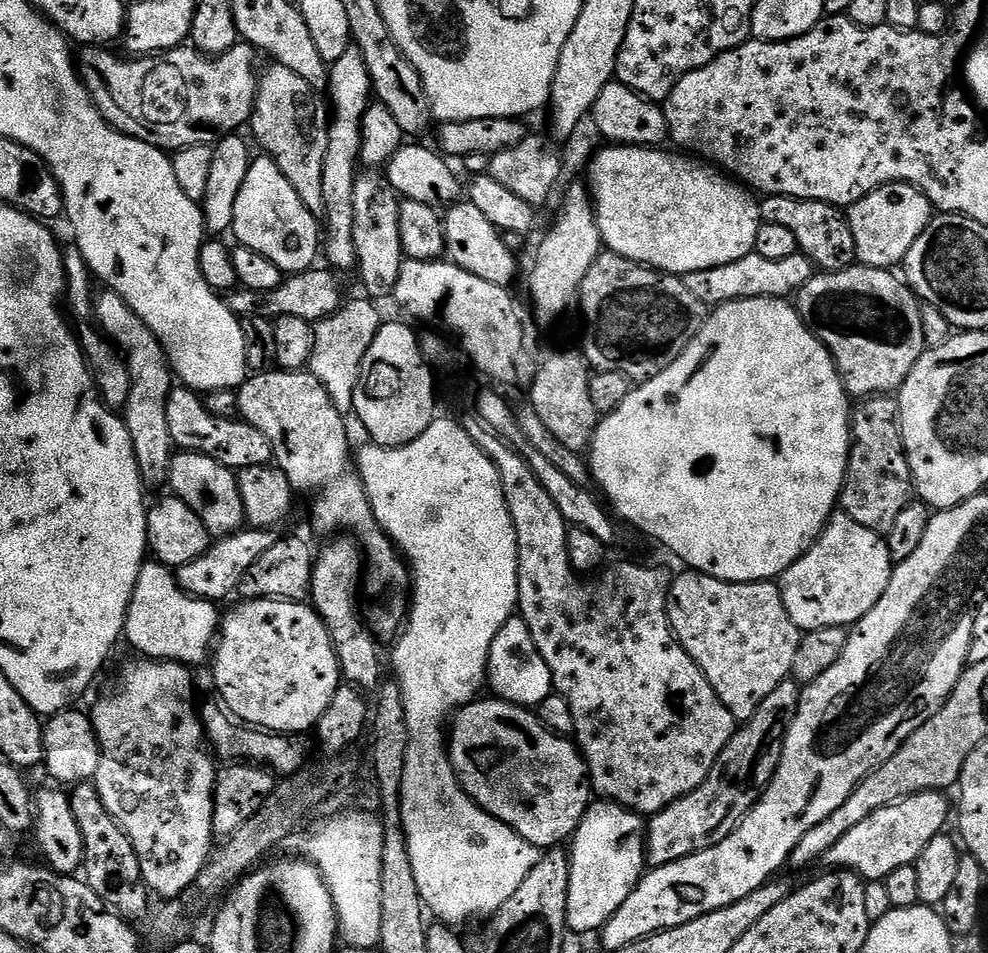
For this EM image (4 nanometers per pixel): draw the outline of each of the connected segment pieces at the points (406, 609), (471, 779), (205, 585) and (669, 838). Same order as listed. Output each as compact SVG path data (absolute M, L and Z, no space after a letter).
M275 370L276 372L260 372L249 375L248 379L240 385L238 389L239 397L239 415L247 420L249 424L256 425L258 430L262 430L262 434L266 434L266 438L272 444L275 463L284 471L286 478L290 478L293 489L297 493L313 492L316 495L316 501L312 504L312 528L316 532L336 532L332 534L351 534L362 545L362 551L366 557L366 575L362 580L362 615L367 623L368 629L372 631L372 635L377 641L389 642L395 641L401 635L402 629L405 627L408 615L410 613L410 605L412 603L412 589L414 581L412 578L411 567L402 555L399 548L392 543L392 539L385 532L384 527L374 518L374 510L368 501L368 495L364 489L364 482L360 478L359 471L354 470L354 452L348 449L348 428L344 425L345 417L336 409L334 402L331 400L330 394L323 388L322 382L317 377L312 376L308 370L298 372L285 372L283 370Z
M499 698L484 699L473 700L455 713L451 721L450 755L456 777L477 806L503 824L509 824L535 848L551 850L563 845L563 840L575 833L590 803L588 766L579 747L571 739L549 732L535 711Z
M245 527L233 536L219 537L215 542L209 543L208 551L203 556L194 558L194 562L186 562L186 566L175 569L176 582L187 596L193 596L199 600L211 600L221 602L227 596L236 596L241 584L251 573L254 562L270 550L278 539L277 533L263 528Z
M789 678L766 697L766 702L754 710L752 717L737 727L732 733L730 742L722 750L722 754L714 762L710 774L690 794L676 800L670 806L663 808L661 812L655 813L646 824L646 864L649 869L661 868L667 864L678 862L682 858L692 856L695 852L710 850L710 846L718 846L722 838L730 838L730 834L746 818L746 814L760 800L760 793L764 787L774 778L774 774L780 765L782 750L784 749L784 735L792 725L796 711L800 705L801 685Z

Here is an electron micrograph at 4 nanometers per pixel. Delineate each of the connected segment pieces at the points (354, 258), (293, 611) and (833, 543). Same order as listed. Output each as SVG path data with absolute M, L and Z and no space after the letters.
M350 46L346 54L342 54L342 58L331 61L326 94L330 99L331 112L326 166L322 166L322 198L324 199L322 220L326 225L322 256L323 259L329 260L325 261L333 269L344 273L351 268L353 271L358 265L358 250L354 246L354 186L358 169L362 164L360 151L364 133L363 119L366 118L366 110L374 102L370 70L366 70L366 58L362 58L362 54L356 47Z
M244 600L237 608L225 611L222 616L222 623L218 633L218 643L214 648L214 659L212 664L212 680L216 683L216 688L220 691L219 699L223 707L237 721L245 725L261 729L265 732L275 732L277 734L300 734L296 732L311 733L315 729L317 722L326 714L326 706L330 706L330 698L334 698L336 691L340 689L342 683L342 673L340 671L340 660L336 657L336 647L332 645L332 636L328 633L328 627L324 620L312 607L311 603L299 600Z
M837 510L810 551L778 578L786 614L790 614L801 633L830 626L848 628L870 614L878 598L886 594L893 567L887 539L879 532L866 530L866 526L858 526L854 518Z

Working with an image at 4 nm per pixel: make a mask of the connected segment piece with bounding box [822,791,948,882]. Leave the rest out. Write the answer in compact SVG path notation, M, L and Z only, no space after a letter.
M943 791L919 792L906 797L905 800L899 800L897 804L874 810L870 818L858 822L858 826L853 826L837 844L830 846L830 850L826 850L822 861L823 867L828 870L851 870L865 881L883 882L890 874L894 874L894 870L898 870L898 866L915 865L928 843L945 831L944 823L948 820L948 800L944 796L947 795Z

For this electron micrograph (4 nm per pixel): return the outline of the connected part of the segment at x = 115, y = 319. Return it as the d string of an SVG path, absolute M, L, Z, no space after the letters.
M104 290L104 293L96 296L94 320L99 331L116 345L120 355L128 363L130 394L122 409L122 419L134 442L140 477L149 489L163 489L168 483L174 455L170 422L167 418L168 396L174 387L174 373L168 357L164 355L160 340L148 329L146 322L142 322L142 318L138 318L138 314L130 310L130 306L117 292Z

